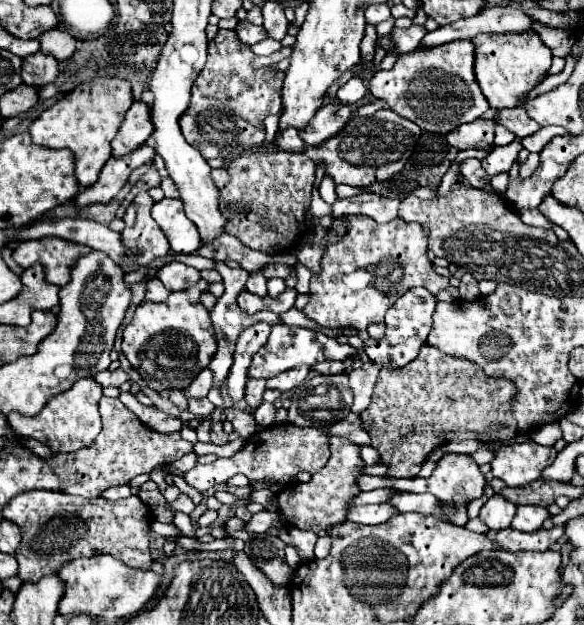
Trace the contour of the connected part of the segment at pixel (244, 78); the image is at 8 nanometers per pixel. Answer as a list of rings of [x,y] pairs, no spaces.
[[[218,29],[216,37],[208,43],[208,61],[200,75],[194,79],[192,85],[192,101],[188,109],[180,117],[180,129],[186,141],[196,147],[204,159],[212,157],[222,157],[224,161],[232,161],[246,151],[250,151],[254,145],[260,145],[264,141],[264,119],[268,115],[276,115],[280,111],[280,91],[282,91],[282,79],[284,73],[276,71],[272,65],[256,69],[252,65],[254,53],[250,45],[242,43],[236,35],[236,31],[230,29]]]

